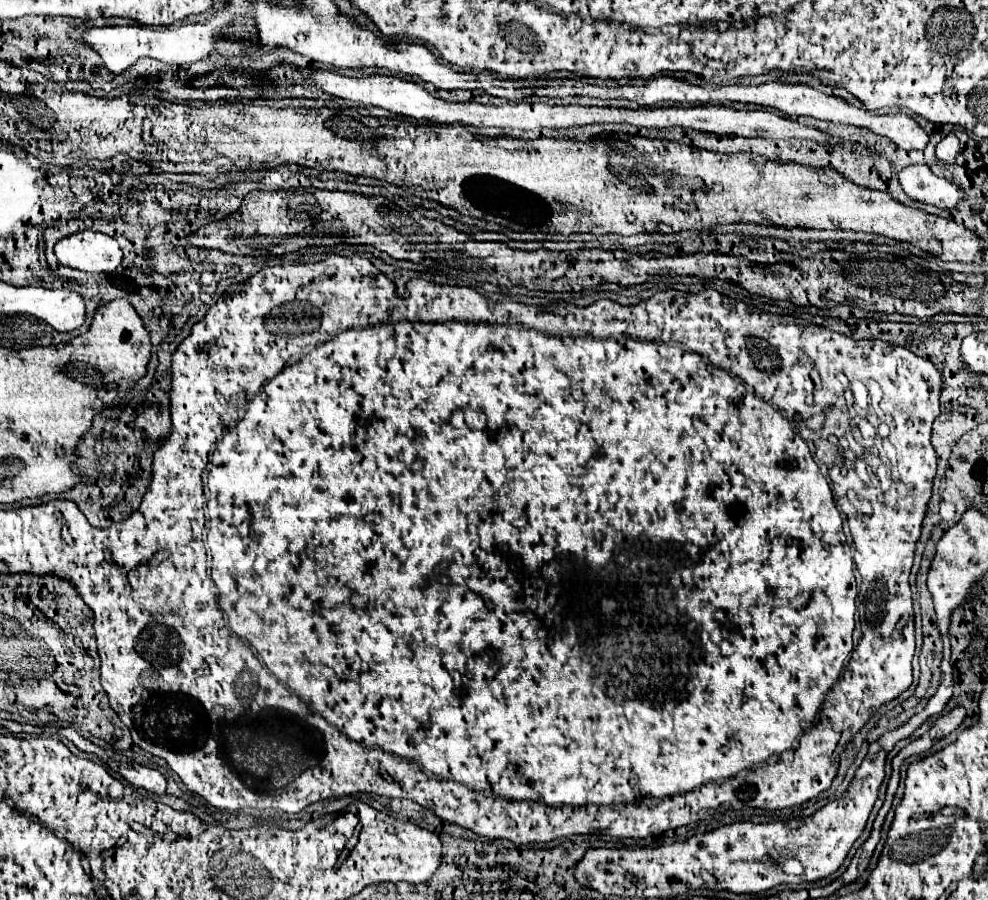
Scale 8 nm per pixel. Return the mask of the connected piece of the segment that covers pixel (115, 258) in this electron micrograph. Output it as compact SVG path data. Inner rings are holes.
M78 232L54 248L58 260L82 272L114 272L122 262L120 244L102 232Z

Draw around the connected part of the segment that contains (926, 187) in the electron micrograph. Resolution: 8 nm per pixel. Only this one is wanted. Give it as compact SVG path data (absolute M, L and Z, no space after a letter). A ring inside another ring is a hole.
M922 164L902 168L898 172L898 182L910 200L920 200L948 212L954 210L964 198L958 184L938 178L928 166Z

